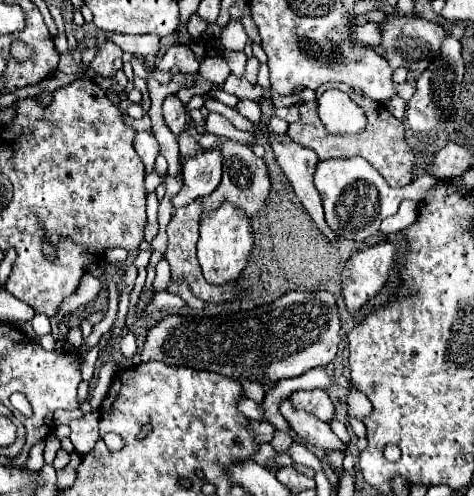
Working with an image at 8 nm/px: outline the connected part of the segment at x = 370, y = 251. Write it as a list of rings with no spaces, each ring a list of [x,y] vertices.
[[[378,243],[374,247],[360,249],[348,259],[342,271],[342,293],[344,293],[350,313],[358,311],[364,303],[368,303],[372,295],[376,295],[386,285],[390,267],[392,267],[392,243]]]

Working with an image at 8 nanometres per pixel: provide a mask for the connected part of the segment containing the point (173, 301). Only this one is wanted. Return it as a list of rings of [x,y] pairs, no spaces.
[[[162,291],[162,293],[156,293],[156,295],[154,295],[154,301],[146,307],[146,315],[158,313],[158,311],[168,309],[168,307],[184,307],[184,305],[186,305],[186,303],[184,303],[178,295],[170,293],[170,291]]]

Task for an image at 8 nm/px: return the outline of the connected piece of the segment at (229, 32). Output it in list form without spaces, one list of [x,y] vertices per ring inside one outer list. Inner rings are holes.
[[[230,19],[230,23],[222,29],[222,35],[220,35],[220,43],[224,45],[224,49],[242,51],[246,41],[248,41],[248,35],[246,35],[240,19]]]

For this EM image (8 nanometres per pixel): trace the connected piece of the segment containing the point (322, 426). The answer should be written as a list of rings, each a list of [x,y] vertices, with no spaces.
[[[290,399],[282,401],[280,405],[280,413],[284,415],[284,419],[292,425],[292,429],[310,445],[322,449],[324,453],[330,451],[340,451],[346,453],[348,445],[342,443],[330,429],[328,423],[322,423],[320,419],[316,419],[314,415],[306,413],[306,411],[296,411],[290,403]]]

